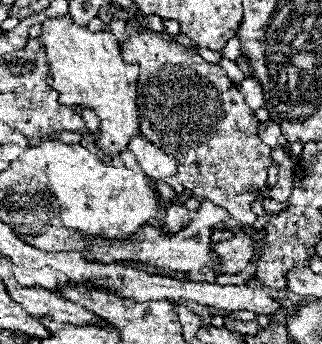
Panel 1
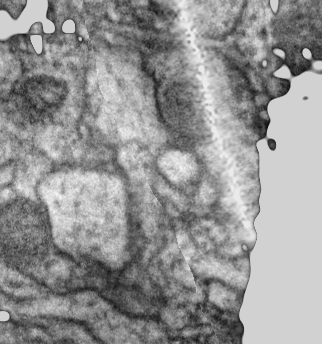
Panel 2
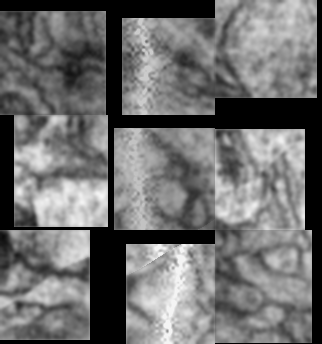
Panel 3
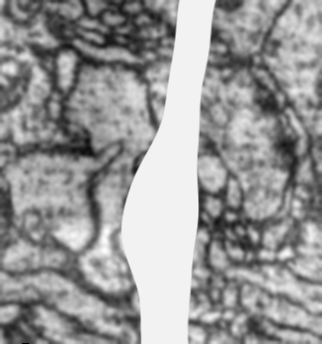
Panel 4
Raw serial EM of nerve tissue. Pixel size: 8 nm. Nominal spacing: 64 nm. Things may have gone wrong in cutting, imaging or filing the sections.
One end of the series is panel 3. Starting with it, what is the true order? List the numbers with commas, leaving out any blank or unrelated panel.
3, 4, 2, 1

